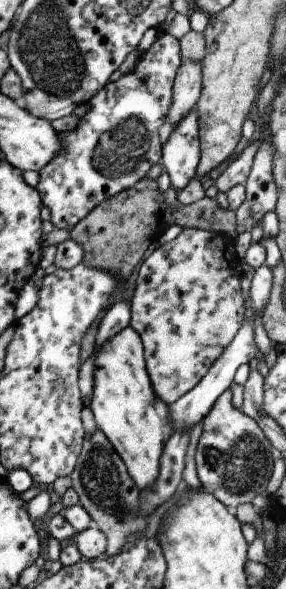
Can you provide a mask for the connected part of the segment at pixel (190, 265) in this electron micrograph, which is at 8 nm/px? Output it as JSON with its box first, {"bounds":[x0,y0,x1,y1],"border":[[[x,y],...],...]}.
{"bounds":[129,228,244,406],"border":[[[182,228],[182,232],[169,243],[154,249],[138,267],[134,295],[129,303],[129,327],[138,333],[143,348],[143,363],[153,388],[153,393],[166,405],[170,406],[176,399],[185,395],[206,374],[208,367],[220,356],[226,345],[234,338],[236,331],[243,323],[244,300],[239,287],[241,264],[232,247],[232,241],[218,233],[197,228]]]}

